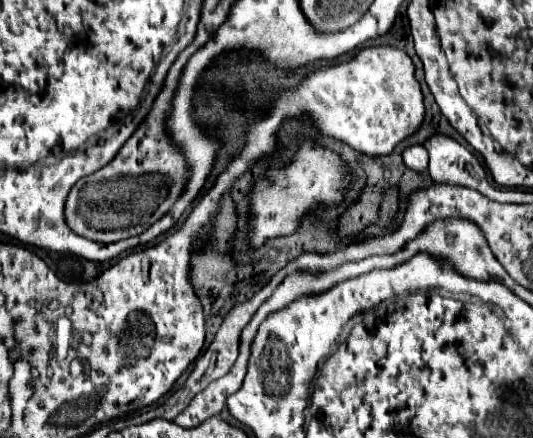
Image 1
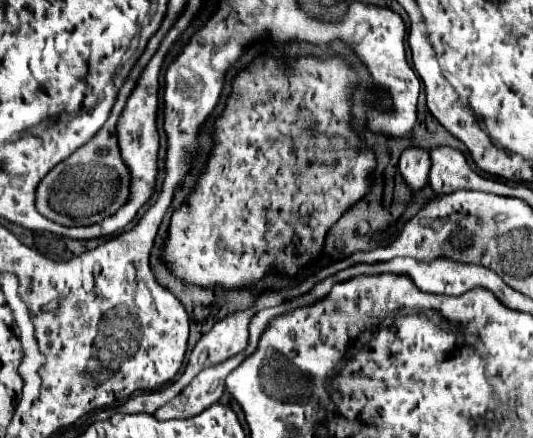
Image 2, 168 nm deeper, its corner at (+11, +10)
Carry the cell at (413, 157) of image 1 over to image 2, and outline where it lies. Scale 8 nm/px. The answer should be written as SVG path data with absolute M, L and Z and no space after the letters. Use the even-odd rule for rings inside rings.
M408 148L400 156L398 170L412 192L422 190L428 184L428 170L430 170L430 154L420 148Z

